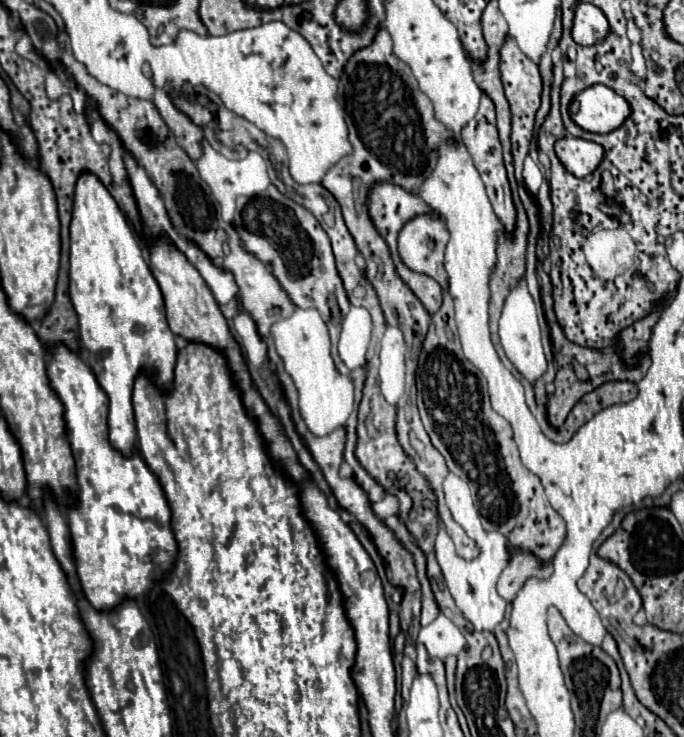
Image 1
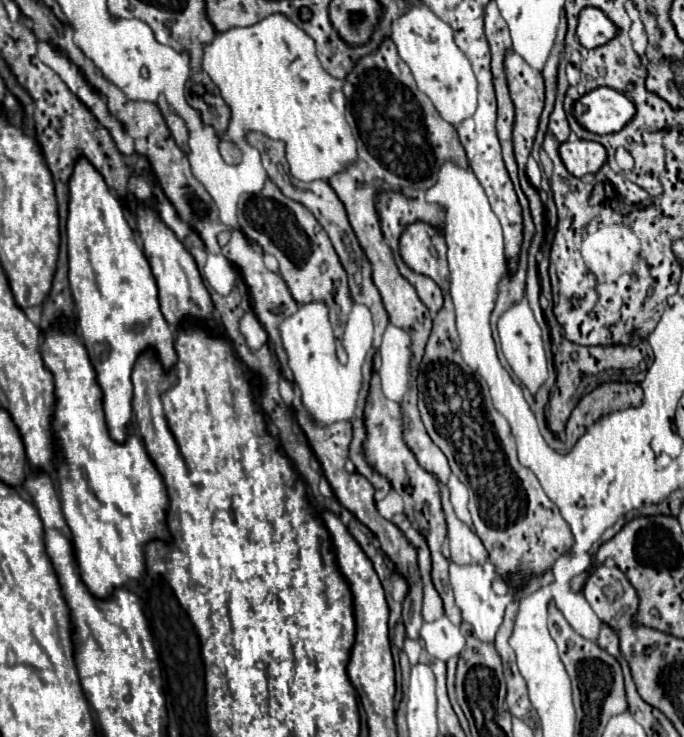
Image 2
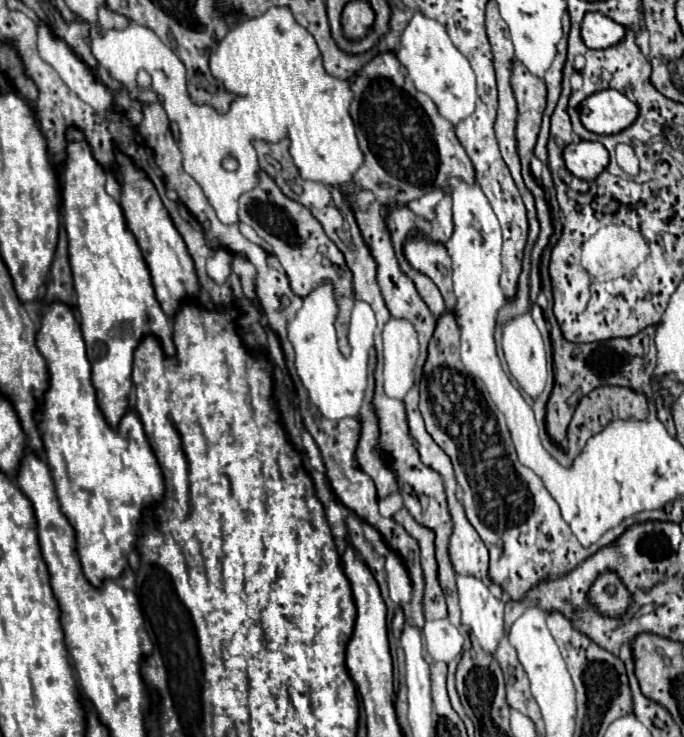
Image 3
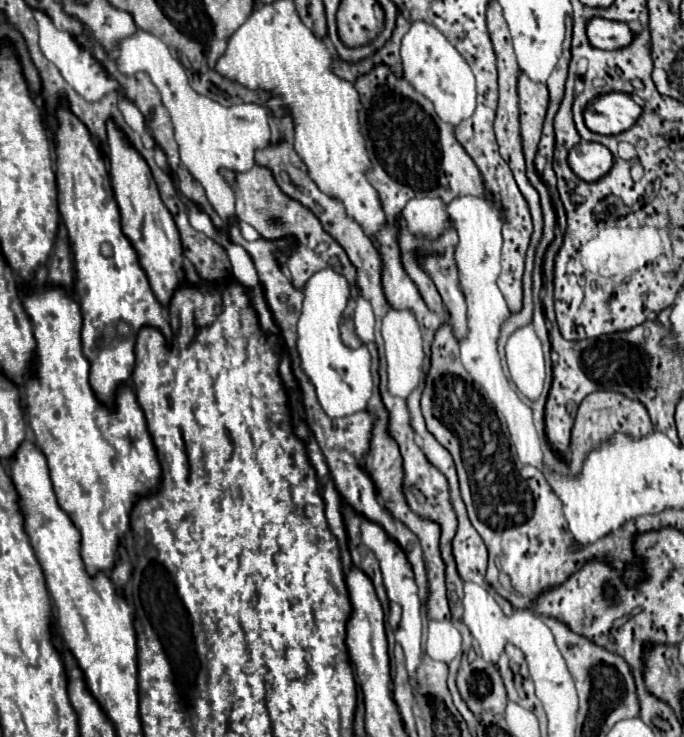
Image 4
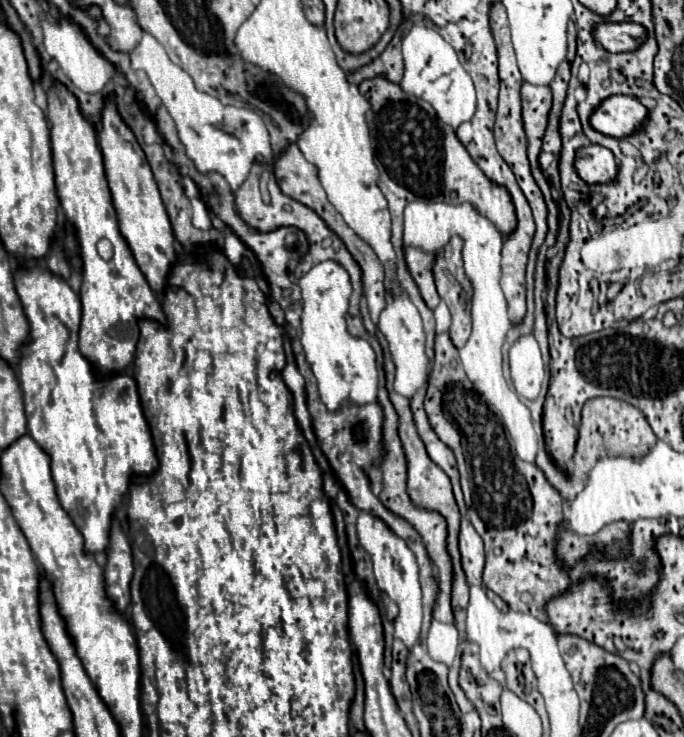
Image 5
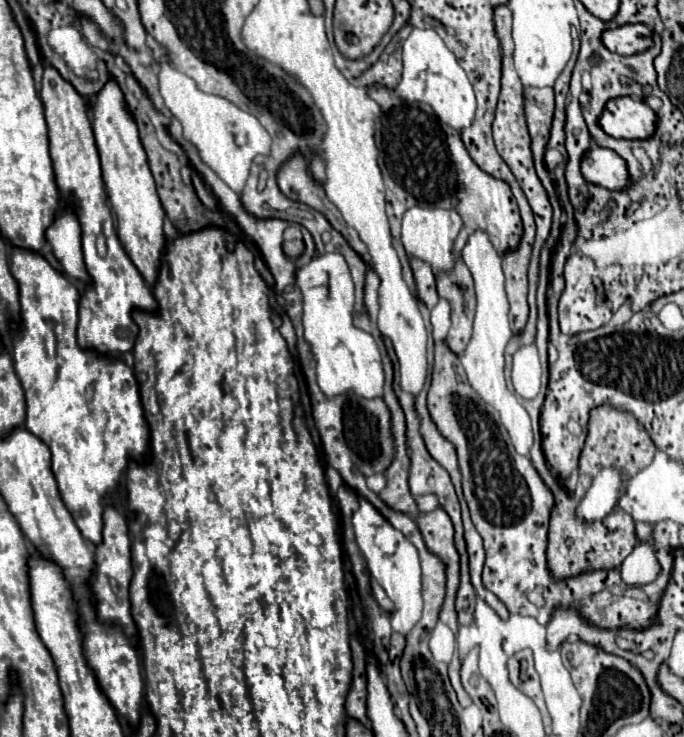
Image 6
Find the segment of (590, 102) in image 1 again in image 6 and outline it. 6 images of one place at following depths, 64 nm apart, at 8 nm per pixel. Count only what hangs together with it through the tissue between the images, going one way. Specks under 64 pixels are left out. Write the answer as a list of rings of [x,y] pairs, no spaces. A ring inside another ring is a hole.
[[[630,96],[612,98],[598,120],[600,128],[608,136],[626,140],[640,140],[652,136],[654,122],[656,114],[650,110],[650,106],[644,100],[634,100]]]

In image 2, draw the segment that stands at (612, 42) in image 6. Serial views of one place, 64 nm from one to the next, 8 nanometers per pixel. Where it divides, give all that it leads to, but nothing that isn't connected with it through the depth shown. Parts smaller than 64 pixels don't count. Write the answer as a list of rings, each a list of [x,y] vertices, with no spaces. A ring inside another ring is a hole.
[[[584,8],[578,16],[576,38],[584,48],[596,48],[616,36],[616,26],[598,8]]]

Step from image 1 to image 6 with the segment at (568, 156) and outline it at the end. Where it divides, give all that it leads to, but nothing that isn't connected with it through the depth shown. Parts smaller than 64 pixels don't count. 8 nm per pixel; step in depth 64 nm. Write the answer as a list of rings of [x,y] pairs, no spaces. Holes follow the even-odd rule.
[[[592,146],[582,156],[580,168],[582,168],[582,176],[590,184],[598,184],[608,190],[622,190],[628,186],[626,162],[608,148]]]

